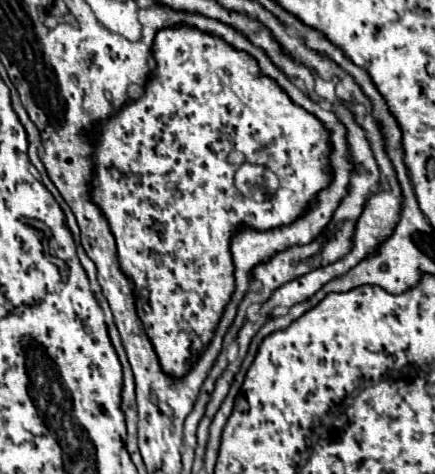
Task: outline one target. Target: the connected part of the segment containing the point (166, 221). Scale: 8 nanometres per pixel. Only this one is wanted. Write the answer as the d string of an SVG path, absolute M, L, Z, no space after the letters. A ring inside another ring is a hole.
M189 26L163 28L155 34L155 44L151 46L151 52L153 52L155 68L151 70L151 76L145 84L143 96L133 100L133 102L127 102L119 112L115 112L115 116L109 116L107 120L95 124L91 134L87 134L89 138L93 134L97 134L97 138L93 138L95 166L93 166L93 176L91 176L89 186L91 186L93 204L99 206L105 220L109 222L111 234L115 236L121 272L133 282L135 298L139 298L137 300L137 312L139 312L139 318L143 320L143 328L147 332L147 338L151 340L155 354L159 356L159 364L161 364L163 372L167 372L167 376L183 378L191 370L191 364L197 358L197 350L205 350L207 344L211 342L211 336L215 334L215 324L219 324L219 316L223 316L223 308L227 306L227 300L231 300L231 288L235 288L235 276L231 276L231 272L235 272L235 266L231 264L229 246L231 246L231 236L235 234L235 228L243 228L243 224L247 224L247 228L259 228L259 230L281 228L283 224L291 224L291 220L295 220L295 216L303 216L303 208L307 208L307 204L311 204L311 200L315 200L315 192L319 192L319 188L327 188L327 180L331 180L331 176L329 176L329 172L331 172L331 168L329 168L331 142L329 142L329 132L319 118L309 114L305 108L297 106L287 96L287 92L283 92L279 88L279 84L275 80L265 76L261 72L259 64L255 62L255 58L251 58L247 52L233 48L223 38L201 32L197 28L189 28ZM231 150L241 152L245 156L245 162L267 166L277 174L281 186L271 200L265 200L259 204L255 200L243 198L237 192L237 188L233 184L233 176L235 176L239 166L227 162L227 154ZM167 182L177 182L177 194L175 194L175 190L171 192L165 188Z

